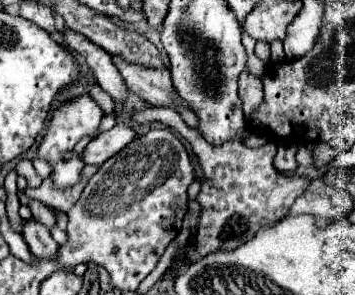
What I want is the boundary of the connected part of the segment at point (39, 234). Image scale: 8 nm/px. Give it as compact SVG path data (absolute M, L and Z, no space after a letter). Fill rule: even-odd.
M31 217L25 227L23 227L23 239L27 241L31 253L35 257L53 257L55 251L59 249L59 245L53 241L53 237L49 235L49 229L45 225L41 225L35 217Z

